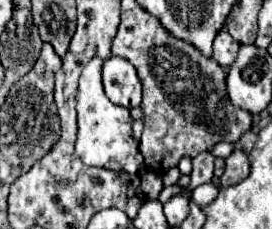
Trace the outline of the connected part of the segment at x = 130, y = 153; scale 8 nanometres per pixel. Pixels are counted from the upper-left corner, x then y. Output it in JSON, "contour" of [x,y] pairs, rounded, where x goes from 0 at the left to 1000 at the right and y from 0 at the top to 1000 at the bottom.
{"contour":[[[342,249],[298,336],[283,380],[283,511],[290,511],[290,581],[276,624],[276,668],[305,703],[305,721],[327,729],[379,729],[415,747],[467,747],[467,755],[511,755],[526,729],[526,677],[511,659],[511,616],[496,616],[482,572],[482,502],[467,467],[423,459],[393,432],[371,362],[371,293],[379,266]]]}

